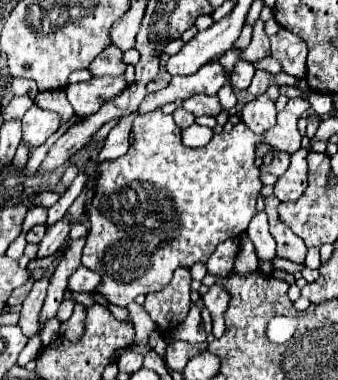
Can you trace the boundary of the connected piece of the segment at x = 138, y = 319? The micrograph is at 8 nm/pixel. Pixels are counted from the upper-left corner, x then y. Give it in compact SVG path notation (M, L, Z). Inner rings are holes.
M131 302L127 306L127 312L129 312L129 318L133 322L135 329L134 344L147 345L149 342L149 335L155 329L155 324L152 320L149 320L147 312L143 310L143 306Z

